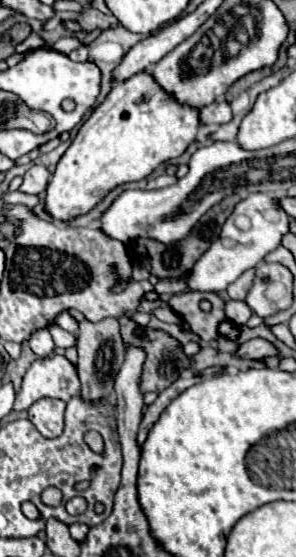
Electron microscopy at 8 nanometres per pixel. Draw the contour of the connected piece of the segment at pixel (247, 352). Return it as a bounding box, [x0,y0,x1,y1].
[235,338,277,360]

